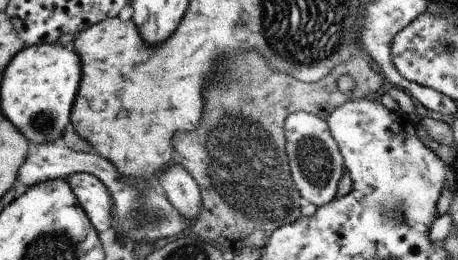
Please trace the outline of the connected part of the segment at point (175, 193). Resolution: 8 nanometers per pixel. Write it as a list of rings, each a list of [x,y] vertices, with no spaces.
[[[172,165],[156,179],[156,184],[181,219],[195,223],[203,211],[203,200],[198,183],[189,174],[180,165]]]

